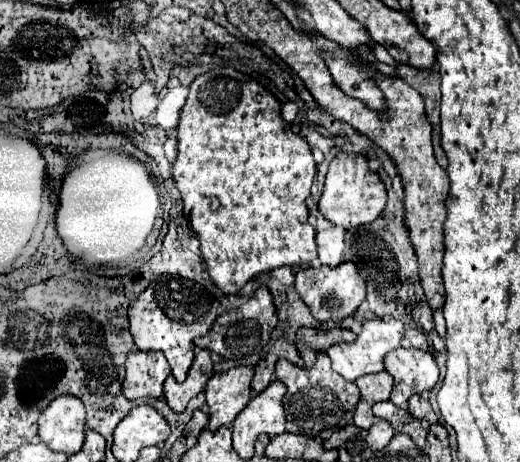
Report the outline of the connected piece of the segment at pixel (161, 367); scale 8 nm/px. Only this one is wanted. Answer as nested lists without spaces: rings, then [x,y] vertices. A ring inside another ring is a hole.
[[[134,350],[126,360],[124,396],[128,400],[162,398],[162,386],[170,374],[168,360],[164,360],[162,352]]]

